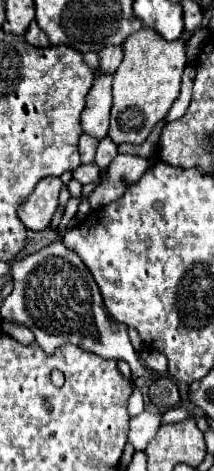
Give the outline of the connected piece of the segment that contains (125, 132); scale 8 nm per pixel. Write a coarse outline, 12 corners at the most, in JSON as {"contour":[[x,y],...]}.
{"contour":[[185,42],[121,44],[109,138],[141,144],[179,96]]}

